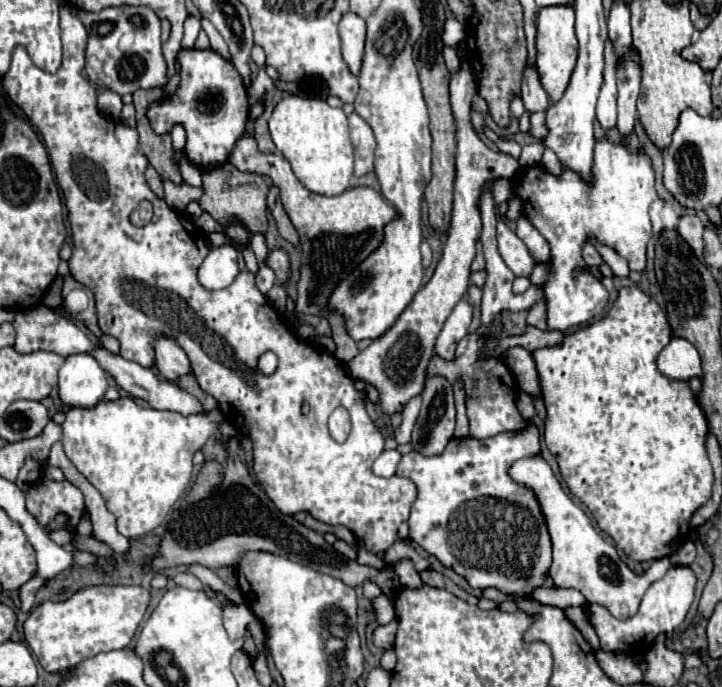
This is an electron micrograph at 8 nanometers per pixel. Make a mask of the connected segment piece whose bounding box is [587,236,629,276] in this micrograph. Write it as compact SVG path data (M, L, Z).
M589 236L587 240L597 248L597 252L599 252L599 254L601 254L601 258L609 264L609 268L613 270L613 274L617 274L617 276L627 276L627 274L629 274L627 260L625 260L623 256L619 256L613 248L609 248L609 246L605 246L605 244L597 242L593 236Z

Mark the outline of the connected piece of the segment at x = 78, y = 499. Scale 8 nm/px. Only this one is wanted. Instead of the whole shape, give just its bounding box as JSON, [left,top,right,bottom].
[25,480,85,546]

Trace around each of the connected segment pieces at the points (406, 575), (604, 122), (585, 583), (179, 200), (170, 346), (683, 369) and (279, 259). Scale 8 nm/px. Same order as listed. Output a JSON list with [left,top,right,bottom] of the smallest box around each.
[[391,560,423,590],[597,38,617,130],[509,454,671,620],[163,182,203,214],[153,336,191,382],[657,338,703,380],[267,250,289,284]]

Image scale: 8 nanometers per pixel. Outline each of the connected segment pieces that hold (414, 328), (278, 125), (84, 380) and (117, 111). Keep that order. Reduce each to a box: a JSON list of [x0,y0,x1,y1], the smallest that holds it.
[[347,60,519,414],[269,96,353,196],[59,354,107,408],[97,90,123,120]]

